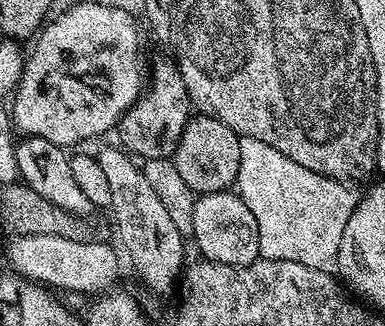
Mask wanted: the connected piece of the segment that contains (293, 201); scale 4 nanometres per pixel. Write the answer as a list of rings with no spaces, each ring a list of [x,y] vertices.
[[[240,137],[240,165],[235,191],[250,206],[254,222],[258,222],[260,254],[266,260],[302,262],[314,270],[335,273],[332,267],[332,244],[342,242],[340,228],[320,228],[320,196],[308,196],[308,170],[290,162],[286,154],[278,154],[274,146],[258,142],[258,138]]]

